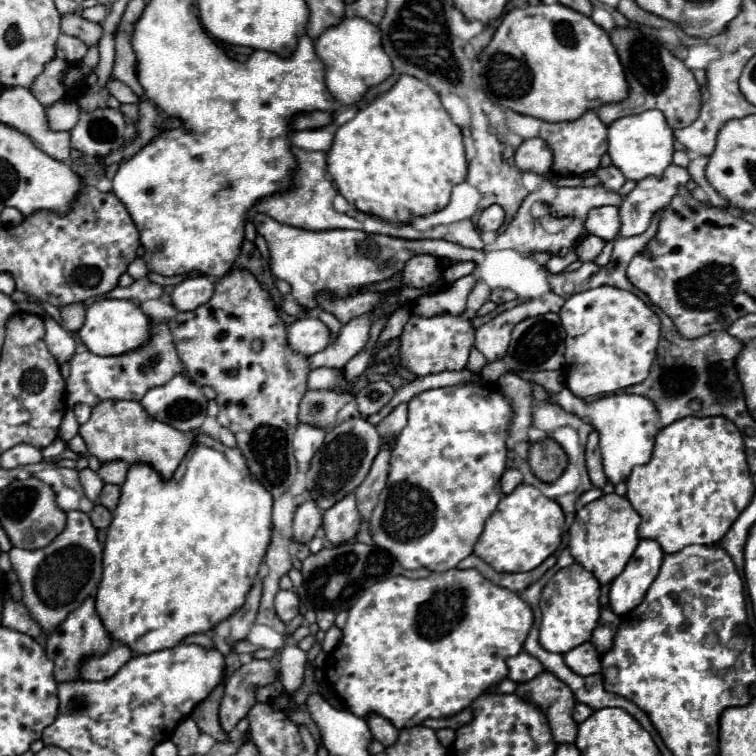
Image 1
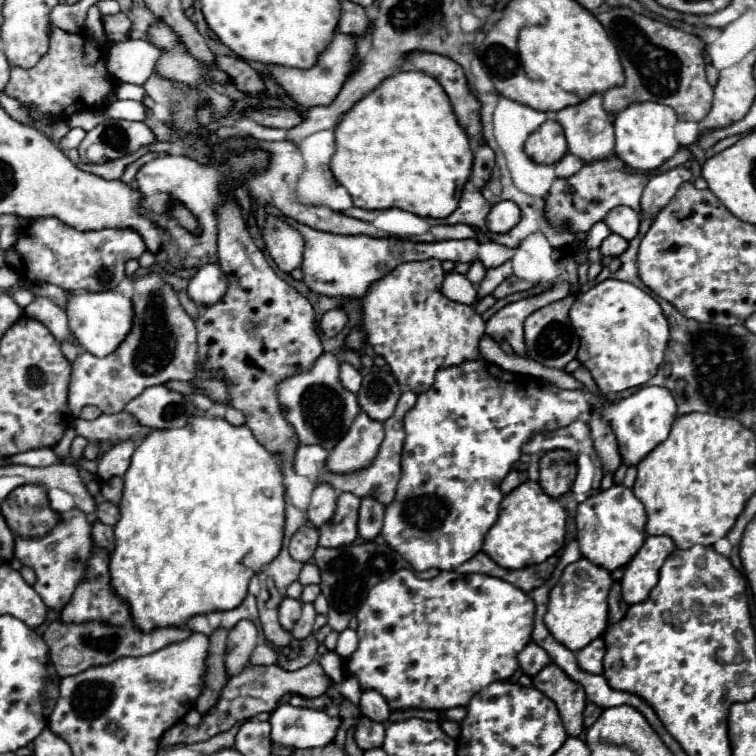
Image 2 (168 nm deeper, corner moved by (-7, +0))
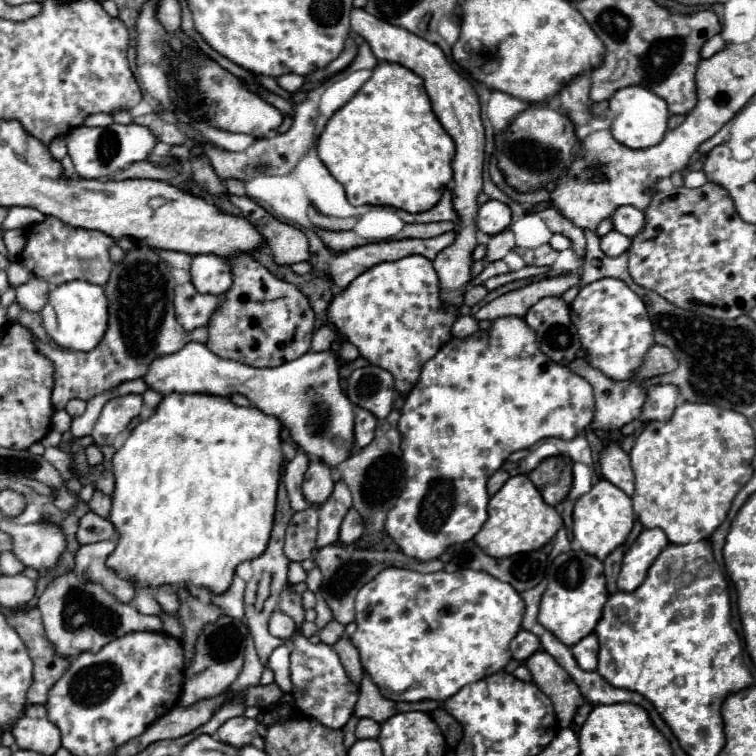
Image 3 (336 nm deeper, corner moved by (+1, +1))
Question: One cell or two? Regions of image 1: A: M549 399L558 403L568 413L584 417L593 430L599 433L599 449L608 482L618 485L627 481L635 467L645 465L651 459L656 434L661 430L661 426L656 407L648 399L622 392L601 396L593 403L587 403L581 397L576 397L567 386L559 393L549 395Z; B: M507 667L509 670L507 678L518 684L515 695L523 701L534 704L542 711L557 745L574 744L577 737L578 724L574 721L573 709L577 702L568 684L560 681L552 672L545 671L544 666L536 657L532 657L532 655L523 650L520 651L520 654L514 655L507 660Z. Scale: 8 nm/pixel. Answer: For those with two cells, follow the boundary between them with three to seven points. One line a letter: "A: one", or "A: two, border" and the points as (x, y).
A: one
B: two, border (544, 671), (531, 678), (518, 684)

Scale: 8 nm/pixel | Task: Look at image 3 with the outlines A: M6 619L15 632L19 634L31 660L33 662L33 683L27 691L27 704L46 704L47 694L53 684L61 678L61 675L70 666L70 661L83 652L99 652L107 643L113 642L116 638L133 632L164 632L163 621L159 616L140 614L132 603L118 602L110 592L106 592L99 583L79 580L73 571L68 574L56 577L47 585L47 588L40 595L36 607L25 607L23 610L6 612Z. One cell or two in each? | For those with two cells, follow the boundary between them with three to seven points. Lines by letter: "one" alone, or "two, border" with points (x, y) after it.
A: two, border (36, 606), (41, 616), (44, 636), (58, 655), (70, 660)

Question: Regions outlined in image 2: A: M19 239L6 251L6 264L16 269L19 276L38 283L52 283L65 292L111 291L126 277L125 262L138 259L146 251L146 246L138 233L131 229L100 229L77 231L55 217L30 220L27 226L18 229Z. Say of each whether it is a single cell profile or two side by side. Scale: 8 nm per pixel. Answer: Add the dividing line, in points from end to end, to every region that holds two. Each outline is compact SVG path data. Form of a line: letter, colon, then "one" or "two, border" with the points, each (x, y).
A: one

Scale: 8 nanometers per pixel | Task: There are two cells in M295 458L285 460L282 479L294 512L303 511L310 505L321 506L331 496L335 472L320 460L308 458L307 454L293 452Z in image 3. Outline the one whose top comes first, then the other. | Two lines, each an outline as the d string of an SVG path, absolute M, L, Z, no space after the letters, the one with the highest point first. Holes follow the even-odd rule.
M293 452L295 458L289 462L285 460L283 466L282 479L287 489L287 495L294 512L303 511L309 508L309 502L305 501L302 494L302 485L307 468L309 467L311 458L307 454L301 452Z
M311 459L302 485L302 494L305 501L315 507L324 504L334 490L335 479L335 472L329 465L320 460Z

